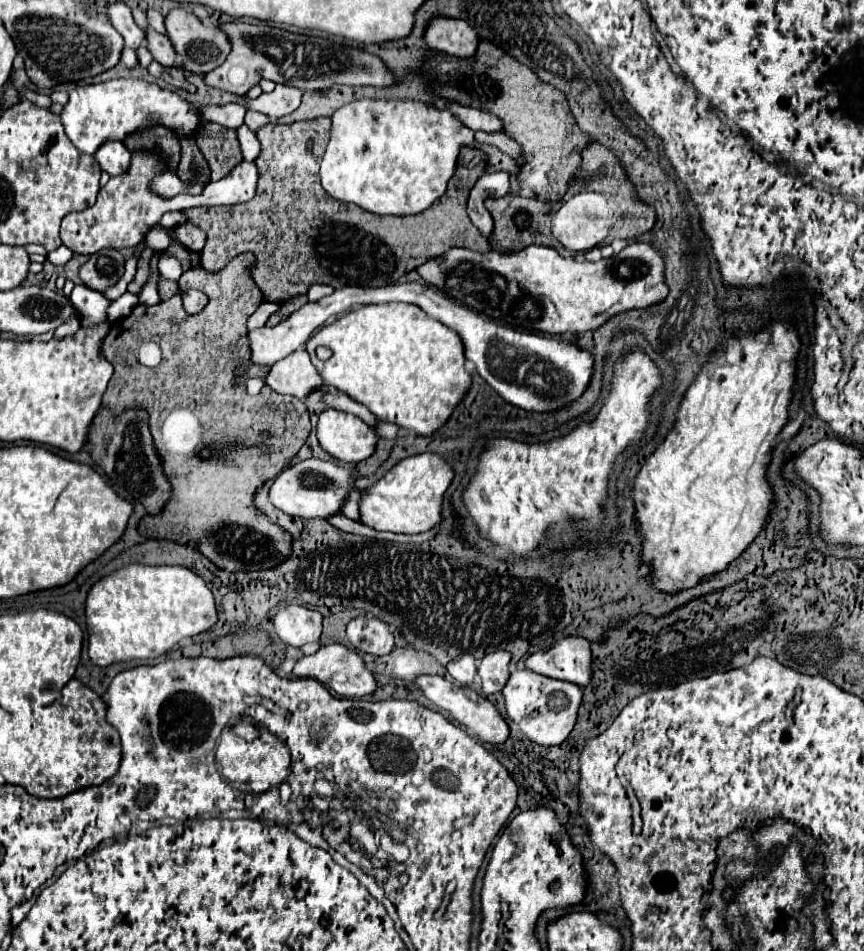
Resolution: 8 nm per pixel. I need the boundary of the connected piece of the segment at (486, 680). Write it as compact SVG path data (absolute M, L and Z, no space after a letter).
M492 651L488 653L478 665L478 677L484 695L498 693L504 689L510 677L510 653L506 651Z

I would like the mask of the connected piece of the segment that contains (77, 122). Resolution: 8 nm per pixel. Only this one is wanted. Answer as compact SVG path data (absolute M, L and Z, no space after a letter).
M112 79L104 83L74 87L70 91L68 103L60 113L60 121L68 139L88 155L92 155L104 141L122 141L128 133L154 123L162 123L174 129L178 135L190 135L202 125L196 107L180 99L176 91L162 89L140 79Z

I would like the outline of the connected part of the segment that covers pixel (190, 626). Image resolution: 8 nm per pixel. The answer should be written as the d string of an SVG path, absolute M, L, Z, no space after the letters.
M130 563L94 583L86 595L88 655L94 665L154 659L182 637L208 631L218 619L212 591L204 579L186 567Z

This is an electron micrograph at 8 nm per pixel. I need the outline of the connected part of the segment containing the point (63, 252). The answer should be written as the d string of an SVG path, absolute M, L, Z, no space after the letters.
M60 245L56 251L52 251L52 253L48 253L48 259L54 263L54 265L64 265L64 263L68 263L70 259L72 259L72 251L66 247L66 245Z

